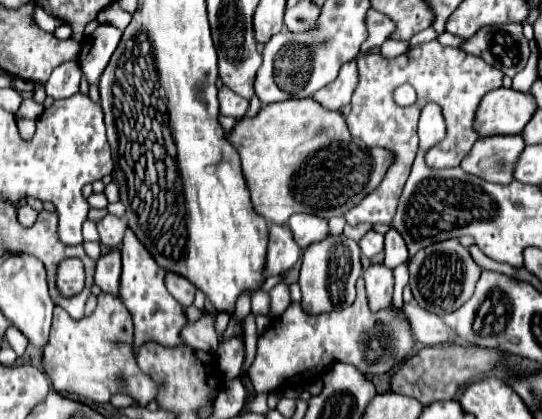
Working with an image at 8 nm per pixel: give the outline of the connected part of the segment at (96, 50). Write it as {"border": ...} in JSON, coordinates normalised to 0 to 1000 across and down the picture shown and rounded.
{"border":[[[183,57],[179,72],[149,105],[146,158],[164,205],[183,200],[183,186],[223,95],[223,81],[227,76],[205,57]]]}

